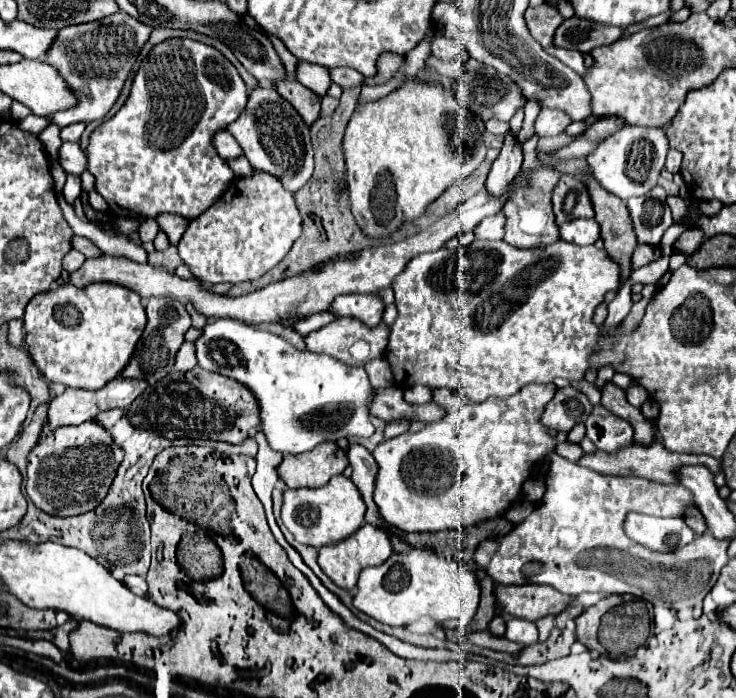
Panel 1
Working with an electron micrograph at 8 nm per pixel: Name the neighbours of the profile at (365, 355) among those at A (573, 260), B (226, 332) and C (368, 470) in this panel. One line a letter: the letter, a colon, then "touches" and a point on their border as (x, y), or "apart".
A: touches (387, 340)
B: touches (328, 356)
C: apart

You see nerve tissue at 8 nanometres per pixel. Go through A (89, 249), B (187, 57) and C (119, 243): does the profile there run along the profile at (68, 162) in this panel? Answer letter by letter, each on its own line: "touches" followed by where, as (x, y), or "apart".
A: apart
B: touches (87, 160)
C: apart

